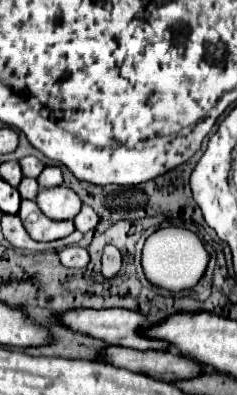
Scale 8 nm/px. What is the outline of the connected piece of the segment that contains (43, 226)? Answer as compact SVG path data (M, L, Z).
M23 200L21 208L19 208L19 218L25 224L25 230L29 232L29 236L33 240L41 240L41 242L51 242L51 240L59 240L69 236L75 226L73 220L51 220L47 218L33 200Z

